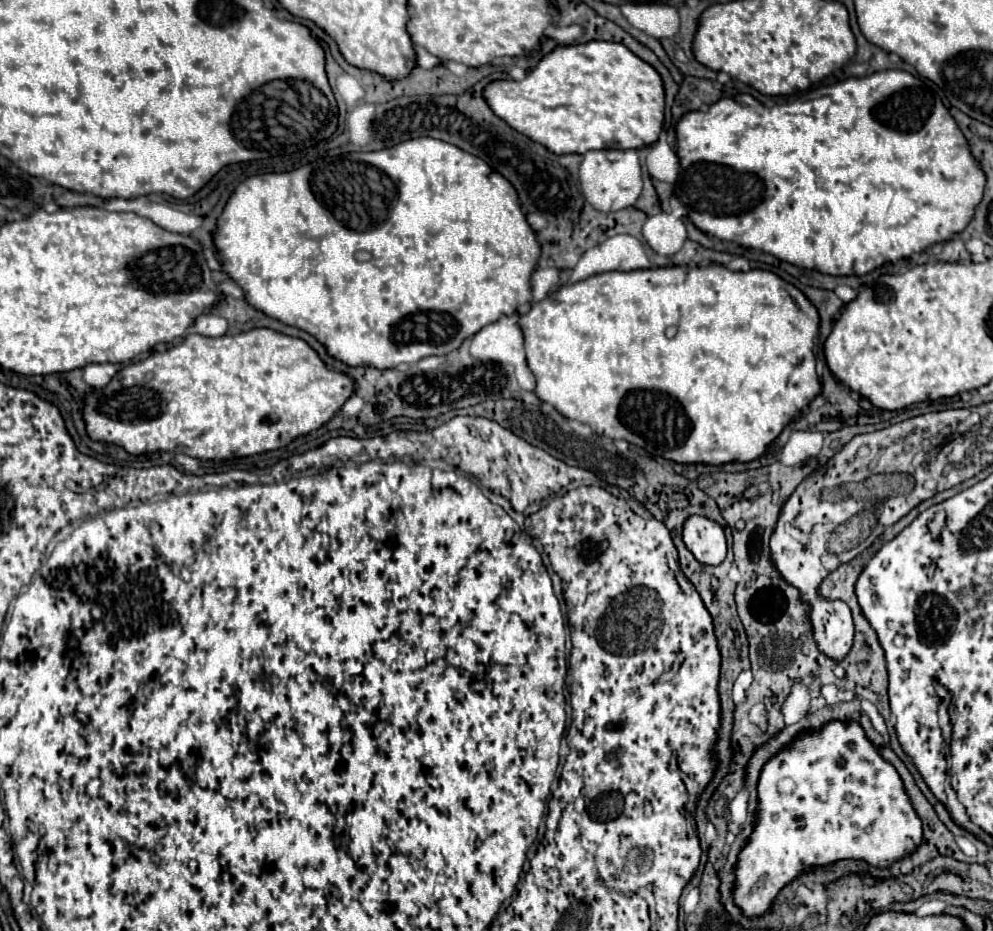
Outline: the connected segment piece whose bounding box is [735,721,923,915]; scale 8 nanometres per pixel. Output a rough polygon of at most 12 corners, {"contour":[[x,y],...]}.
{"contour":[[861,725],[767,761],[735,903],[837,859],[889,863],[923,829]]}

